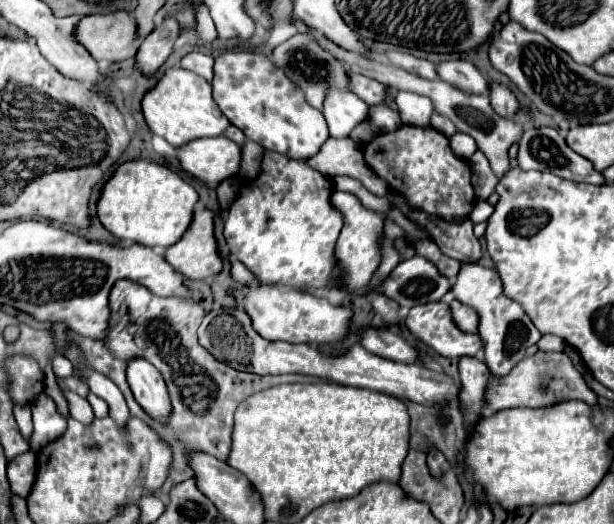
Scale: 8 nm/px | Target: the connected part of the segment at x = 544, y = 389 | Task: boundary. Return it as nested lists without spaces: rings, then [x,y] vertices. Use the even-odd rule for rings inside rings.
[[[537,352],[521,360],[511,374],[495,380],[489,380],[489,388],[485,392],[485,402],[493,410],[505,408],[543,408],[563,400],[583,400],[587,404],[597,404],[595,392],[585,384],[583,376],[577,372],[573,362],[565,352]]]

